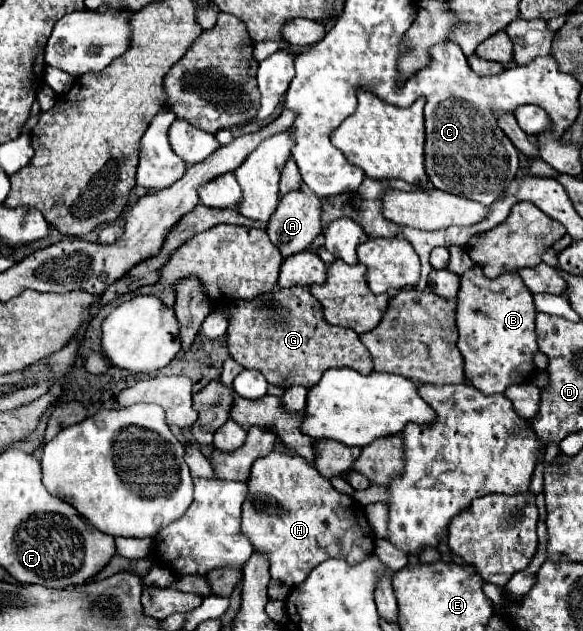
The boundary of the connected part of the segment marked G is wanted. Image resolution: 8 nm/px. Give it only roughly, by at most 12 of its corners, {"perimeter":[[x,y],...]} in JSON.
{"perimeter":[[309,288],[229,306],[229,356],[269,384],[373,372],[351,328]]}

